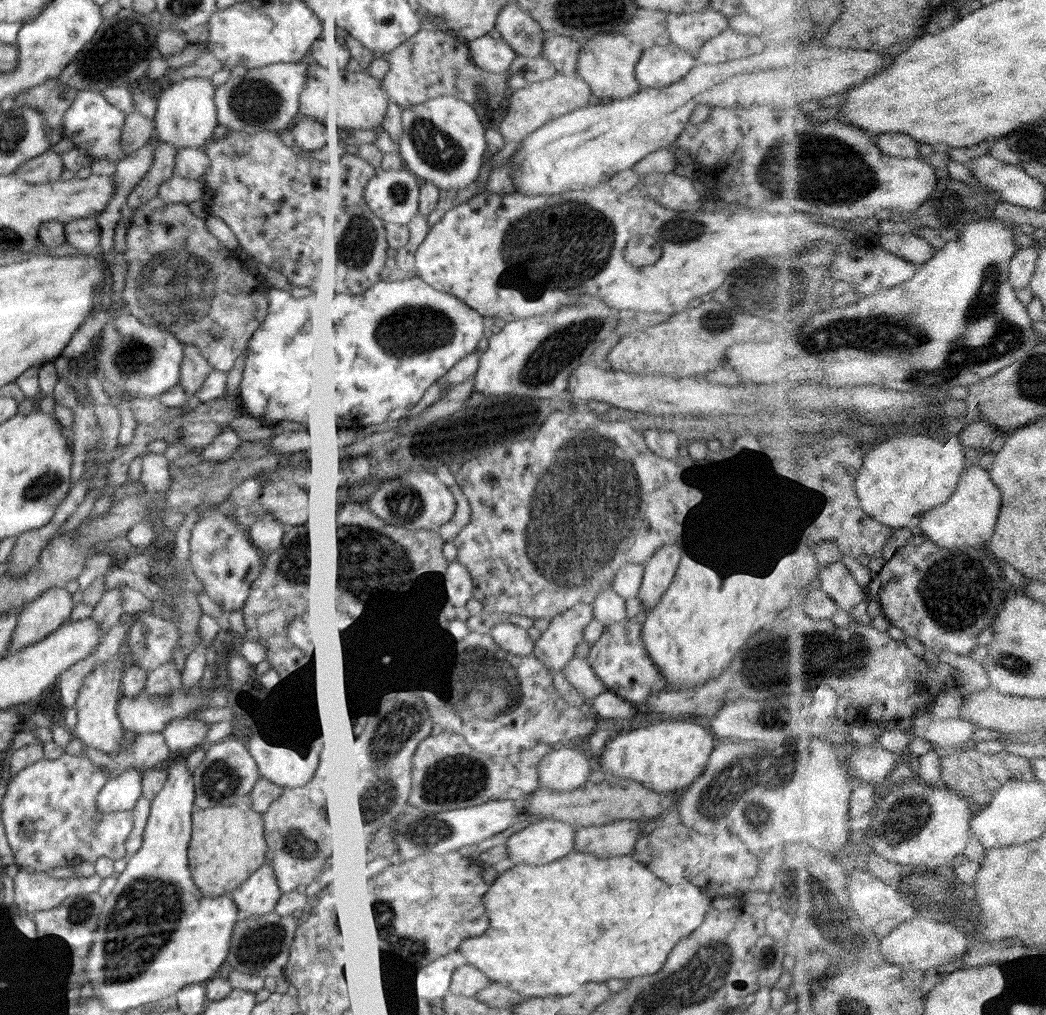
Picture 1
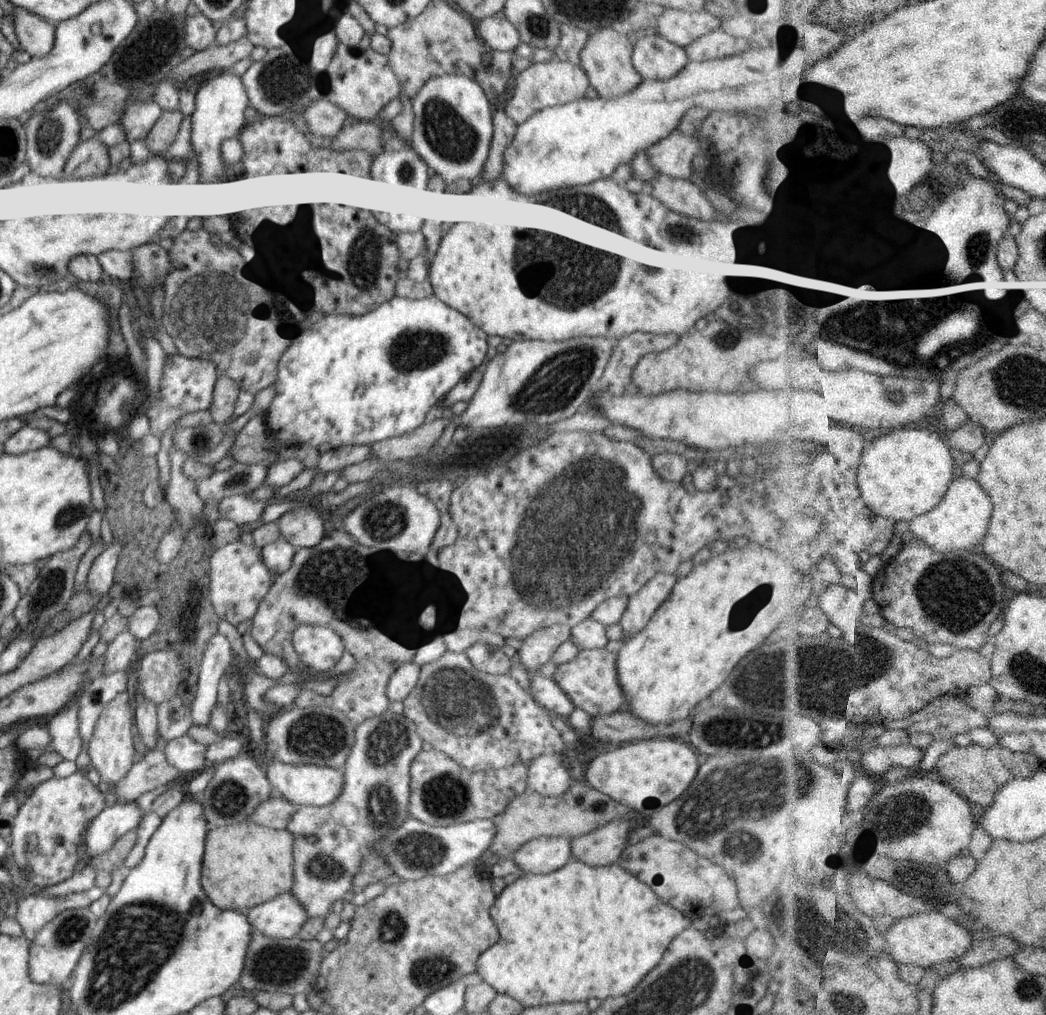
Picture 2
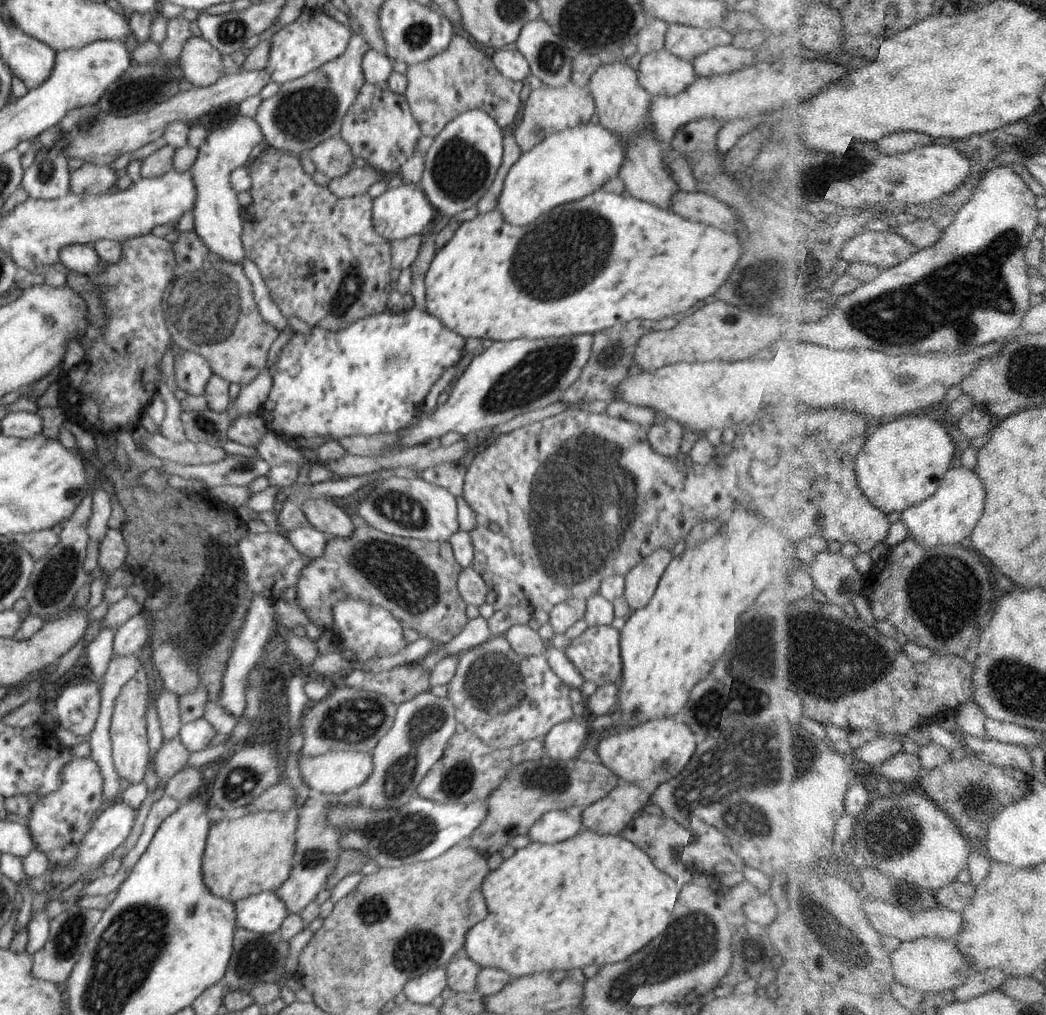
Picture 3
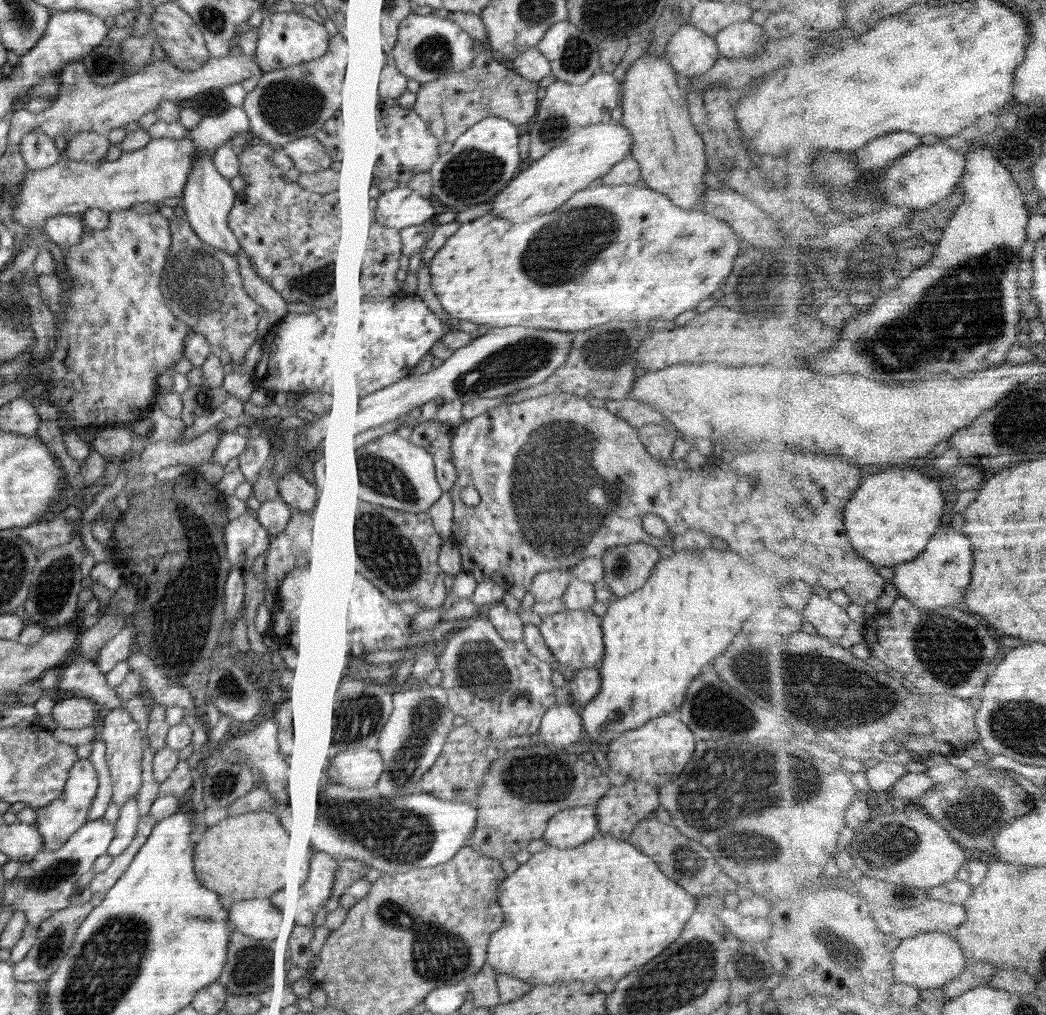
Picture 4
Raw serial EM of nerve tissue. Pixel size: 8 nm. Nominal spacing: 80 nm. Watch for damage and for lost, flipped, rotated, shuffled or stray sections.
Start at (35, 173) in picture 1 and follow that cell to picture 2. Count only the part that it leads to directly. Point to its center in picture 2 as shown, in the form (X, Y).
(90, 158)

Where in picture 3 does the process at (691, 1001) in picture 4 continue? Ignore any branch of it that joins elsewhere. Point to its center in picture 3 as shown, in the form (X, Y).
(679, 958)

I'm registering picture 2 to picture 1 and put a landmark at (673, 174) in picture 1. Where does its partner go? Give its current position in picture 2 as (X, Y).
(667, 175)

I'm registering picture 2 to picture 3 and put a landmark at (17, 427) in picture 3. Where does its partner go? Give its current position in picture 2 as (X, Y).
(18, 446)

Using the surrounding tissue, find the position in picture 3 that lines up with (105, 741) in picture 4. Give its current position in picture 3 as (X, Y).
(112, 735)

